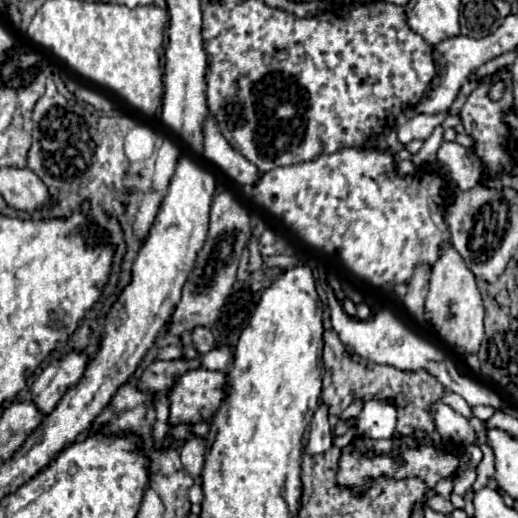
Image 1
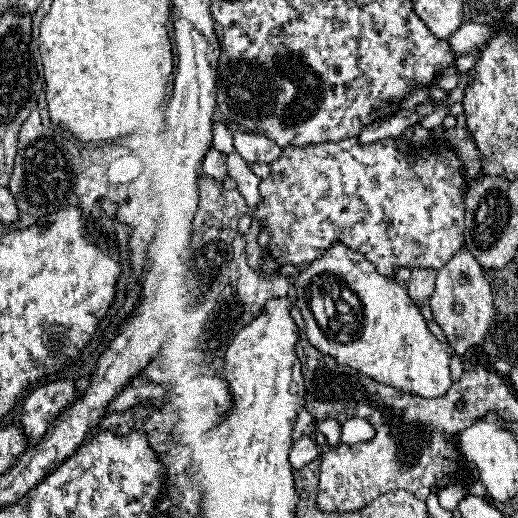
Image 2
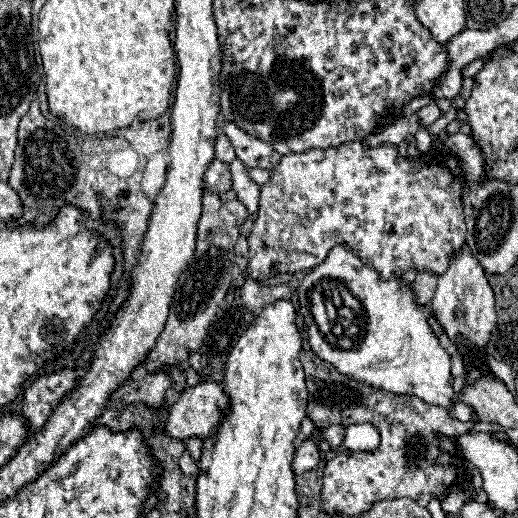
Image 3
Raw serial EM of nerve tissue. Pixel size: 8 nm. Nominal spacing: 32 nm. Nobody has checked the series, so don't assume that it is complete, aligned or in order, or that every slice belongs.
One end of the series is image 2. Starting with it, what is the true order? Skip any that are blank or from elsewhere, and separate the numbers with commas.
2, 3, 1

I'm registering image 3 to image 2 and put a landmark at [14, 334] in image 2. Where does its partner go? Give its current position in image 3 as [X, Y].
[12, 327]

